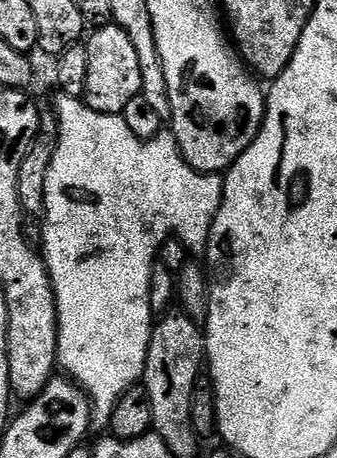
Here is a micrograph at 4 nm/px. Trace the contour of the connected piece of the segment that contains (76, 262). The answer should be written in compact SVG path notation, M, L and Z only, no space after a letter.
M61 93L58 98L57 105L55 104L57 146L55 155L51 159L51 167L47 171L45 224L41 226L39 249L45 258L45 265L49 269L49 278L57 300L57 364L60 372L72 379L89 396L93 407L92 424L105 427L108 426L111 415L115 411L115 403L119 403L119 399L124 393L131 386L138 384L145 376L145 360L155 324L155 314L149 298L151 275L161 247L169 238L177 238L185 244L190 254L204 254L209 248L211 227L221 206L225 183L216 173L200 173L192 169L181 153L179 143L173 137L172 132L162 131L150 141L144 141L135 135L135 131L131 131L131 127L127 127L127 123L118 114L95 111L90 105L86 105L82 98L72 97L66 93Z

